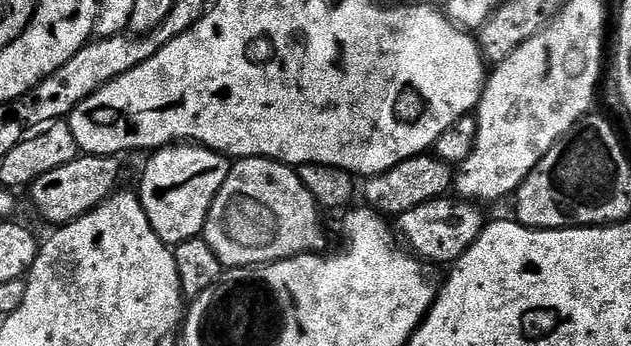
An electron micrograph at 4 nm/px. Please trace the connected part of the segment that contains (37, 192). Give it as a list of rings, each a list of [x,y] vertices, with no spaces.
[[[81,154],[76,160],[67,162],[67,166],[59,166],[59,170],[51,170],[51,174],[43,174],[43,178],[39,178],[31,185],[34,210],[47,223],[53,224],[52,226],[70,224],[73,220],[86,216],[118,191],[121,162],[116,156]]]

